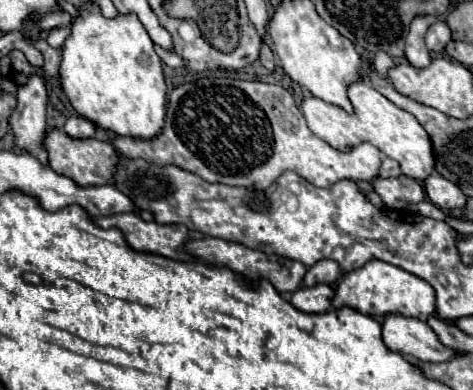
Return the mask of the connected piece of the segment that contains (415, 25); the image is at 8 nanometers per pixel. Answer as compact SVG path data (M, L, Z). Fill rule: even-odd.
M415 17L411 23L411 31L407 35L405 57L417 69L423 69L431 63L429 49L425 47L425 33L431 23L433 23L433 17Z

